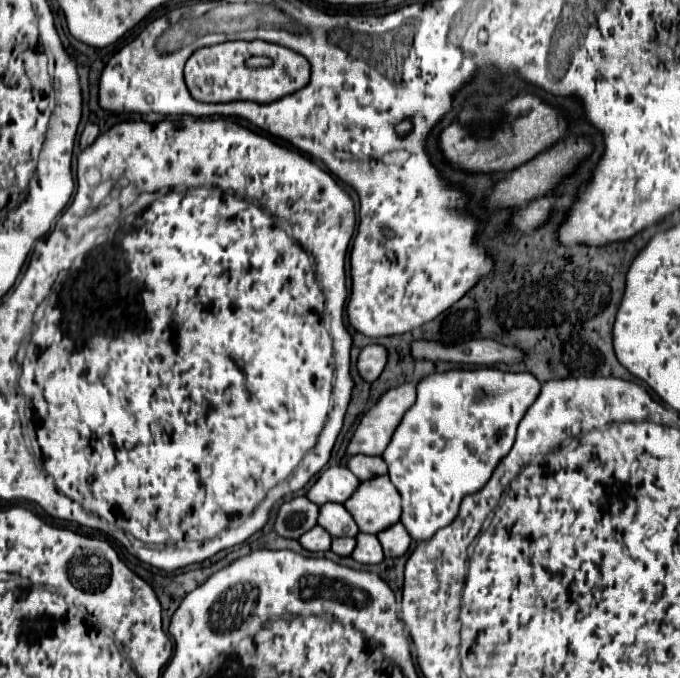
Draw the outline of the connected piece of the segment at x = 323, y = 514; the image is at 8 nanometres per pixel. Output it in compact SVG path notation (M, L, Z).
M328 502L320 506L320 516L318 516L318 524L322 528L326 528L334 538L338 536L356 536L358 534L358 526L352 518L352 514L346 510L344 504L336 504L336 502Z

